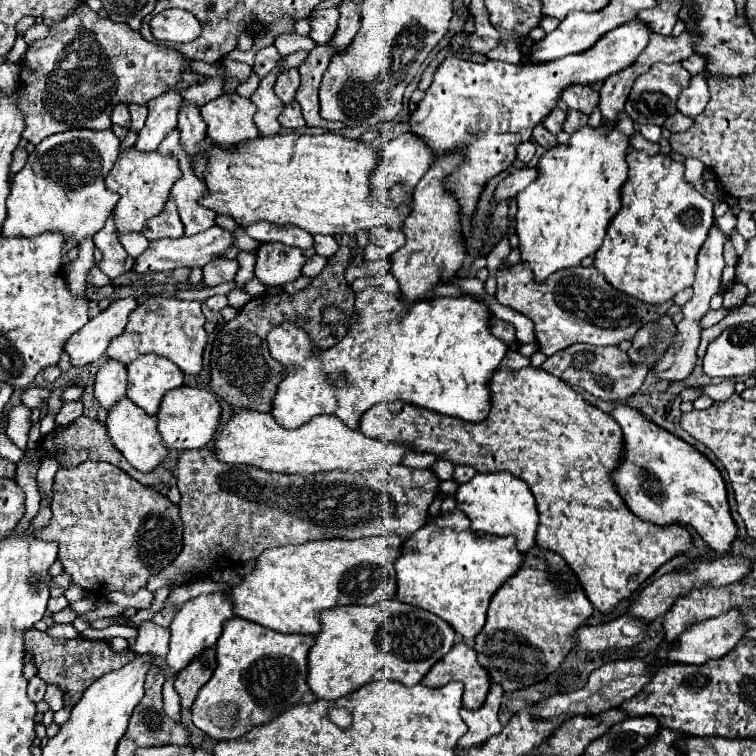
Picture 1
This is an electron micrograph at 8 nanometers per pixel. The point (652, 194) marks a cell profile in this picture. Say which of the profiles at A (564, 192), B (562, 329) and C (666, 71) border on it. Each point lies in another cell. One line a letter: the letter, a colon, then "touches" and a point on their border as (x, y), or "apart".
A: touches (620, 204)
B: touches (627, 293)
C: apart

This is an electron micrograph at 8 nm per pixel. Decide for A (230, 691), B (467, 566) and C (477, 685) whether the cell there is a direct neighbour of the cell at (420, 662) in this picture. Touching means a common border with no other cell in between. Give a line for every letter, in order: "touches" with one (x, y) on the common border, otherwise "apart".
A: touches (307, 670)
B: touches (427, 611)
C: touches (437, 661)

